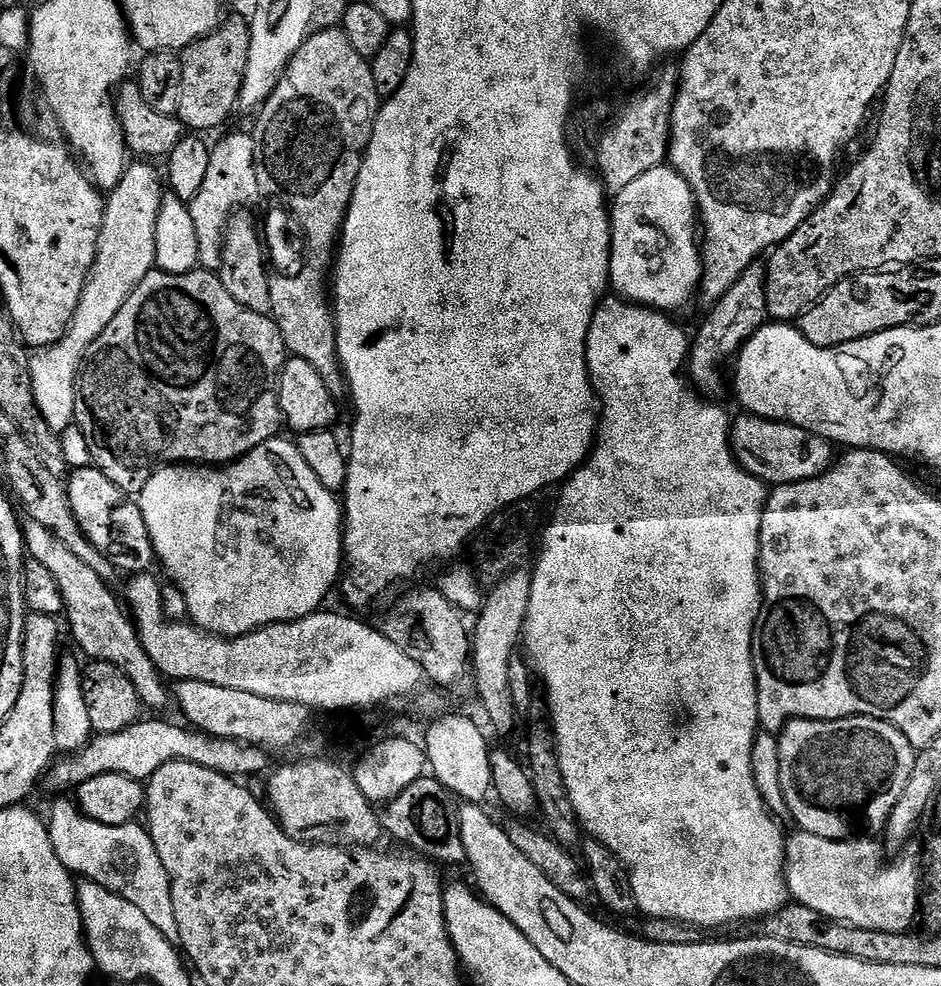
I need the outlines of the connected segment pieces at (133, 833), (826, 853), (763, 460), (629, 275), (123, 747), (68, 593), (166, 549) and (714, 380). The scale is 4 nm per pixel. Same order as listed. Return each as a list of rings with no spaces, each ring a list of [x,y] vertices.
[[[60,798],[52,808],[52,817],[46,823],[50,842],[62,862],[62,866],[77,877],[92,880],[101,884],[106,890],[126,898],[150,923],[167,938],[175,941],[178,934],[178,922],[174,922],[174,902],[170,898],[168,875],[162,866],[162,858],[158,858],[158,850],[154,846],[147,827],[133,822],[122,826],[106,826],[102,822],[94,822],[85,816],[71,799]]]
[[[803,830],[789,835],[784,846],[784,881],[788,883],[789,897],[802,907],[809,907],[828,920],[860,927],[862,930],[907,933],[920,912],[922,899],[922,864],[908,854],[900,854],[897,860],[884,864],[880,857],[882,848],[872,838],[853,838],[851,840],[827,840]]]
[[[740,414],[737,420],[735,417],[731,421],[730,443],[736,463],[768,486],[793,484],[821,476],[834,463],[831,440],[793,424],[782,424],[779,420],[763,420],[757,416]]]
[[[661,166],[646,170],[642,178],[634,178],[630,186],[615,193],[610,204],[612,221],[612,241],[609,244],[608,279],[615,295],[633,303],[643,304],[665,314],[673,314],[684,308],[696,292],[701,291],[704,274],[702,244],[698,239],[698,213],[696,199],[690,186],[671,166]]]
[[[141,718],[126,730],[118,730],[114,734],[93,735],[79,752],[65,755],[60,758],[64,760],[57,759],[51,765],[46,776],[46,784],[54,791],[60,792],[56,794],[64,794],[67,793],[64,792],[67,788],[75,790],[82,782],[111,772],[147,782],[155,772],[162,770],[162,766],[175,760],[197,764],[233,778],[256,776],[259,772],[269,771],[270,756],[265,749],[254,744],[241,744],[238,740],[223,740],[217,736],[208,736],[205,732],[195,731],[188,726],[183,727],[167,724],[164,720]]]
[[[25,519],[22,533],[27,555],[42,562],[42,566],[50,572],[50,578],[56,583],[64,603],[63,615],[68,616],[68,628],[72,631],[77,646],[88,655],[87,659],[105,660],[118,666],[118,670],[122,670],[122,674],[126,674],[126,678],[134,682],[138,698],[145,709],[160,708],[167,700],[169,703],[169,689],[168,692],[164,689],[165,677],[160,675],[154,662],[150,662],[125,605],[116,601],[111,590],[104,585],[107,584],[105,579],[90,570],[90,566],[86,566],[76,554],[62,546],[62,542],[58,542],[58,538],[54,538],[54,534],[50,534],[50,530],[46,530],[38,522]]]
[[[273,438],[262,442],[254,450],[250,450],[240,459],[231,464],[216,466],[197,466],[194,464],[170,464],[160,466],[147,477],[148,480],[138,492],[140,513],[146,524],[146,530],[152,539],[152,548],[156,552],[158,564],[164,567],[167,579],[185,595],[188,607],[187,619],[204,632],[213,636],[245,636],[267,624],[281,624],[308,616],[311,612],[321,611],[324,599],[332,587],[337,587],[342,576],[342,561],[344,560],[344,530],[342,527],[342,504],[339,499],[318,478],[314,478],[314,470],[306,466],[302,454],[290,439]]]
[[[757,262],[755,264],[752,264],[747,268],[746,270],[742,270],[742,278],[738,278],[738,282],[734,282],[734,286],[730,286],[730,290],[726,290],[726,294],[722,297],[722,299],[715,301],[711,305],[712,309],[709,310],[708,312],[708,317],[705,318],[704,321],[701,322],[700,324],[700,329],[697,330],[696,336],[694,332],[694,339],[691,341],[690,344],[690,351],[688,353],[688,359],[686,361],[686,372],[687,375],[690,377],[691,383],[694,385],[695,391],[699,393],[701,397],[704,398],[709,398],[708,396],[716,396],[719,394],[720,391],[723,390],[723,388],[726,388],[726,376],[724,380],[724,363],[731,361],[733,357],[739,353],[740,349],[744,347],[744,343],[749,340],[753,334],[756,333],[756,329],[758,328],[763,328],[765,323],[766,323],[766,311],[767,311],[767,306],[766,306],[766,274],[768,273],[767,267],[763,263]]]

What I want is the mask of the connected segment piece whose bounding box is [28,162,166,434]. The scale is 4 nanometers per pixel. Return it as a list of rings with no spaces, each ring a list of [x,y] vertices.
[[[132,163],[125,167],[118,186],[107,193],[92,273],[88,275],[68,331],[56,344],[39,349],[28,362],[38,410],[45,423],[57,434],[64,433],[76,419],[76,382],[80,363],[88,348],[114,320],[114,314],[122,310],[126,298],[130,298],[142,278],[156,268],[155,223],[166,195],[163,189],[160,190],[162,176],[148,165],[151,163]]]

